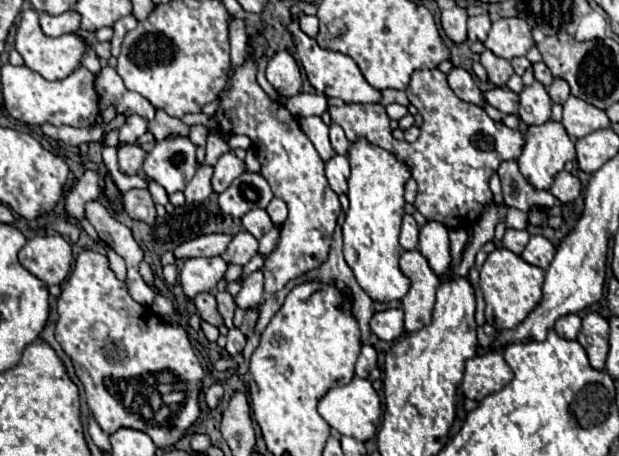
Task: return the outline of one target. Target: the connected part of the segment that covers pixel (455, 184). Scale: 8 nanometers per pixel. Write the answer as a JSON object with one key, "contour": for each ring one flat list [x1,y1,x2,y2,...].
{"contour":[[439,69,413,73,409,89,405,89,405,93,411,105,415,105,423,117,421,135,415,143,399,141,391,135,390,119,385,113,385,107,379,103,351,103,343,107,331,107,329,115,333,123,341,125,351,143,365,137,369,143,393,153,409,167,411,177,419,187,413,207,425,219,439,221,447,229,471,229,481,209,493,197,489,189,489,177,495,173,501,161,517,159,521,155,521,147,525,143,523,135,521,131,505,127,501,121,493,121,485,113,485,109,457,99,457,95,447,85,445,73,441,73]]}

